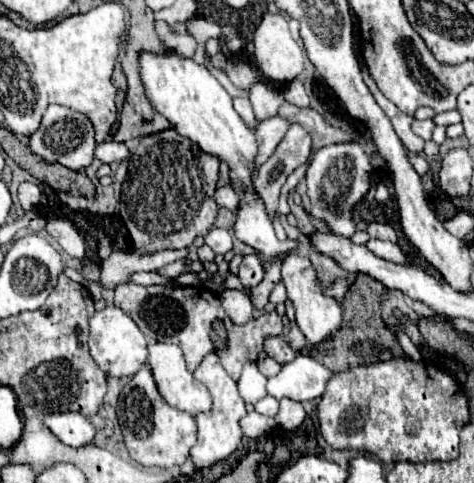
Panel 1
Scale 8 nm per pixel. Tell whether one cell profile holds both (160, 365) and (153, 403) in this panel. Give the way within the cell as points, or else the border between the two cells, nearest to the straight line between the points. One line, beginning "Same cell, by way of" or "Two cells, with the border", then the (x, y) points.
Two cells, with the border (146, 365), (151, 369), (159, 389), (159, 394), (161, 394), (163, 400), (172, 407), (188, 412), (188, 415), (194, 417)

